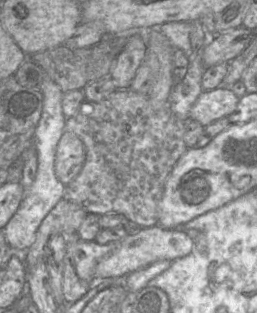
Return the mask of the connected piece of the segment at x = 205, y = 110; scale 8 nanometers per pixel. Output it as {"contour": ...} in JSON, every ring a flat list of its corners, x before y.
{"contour":[[225,85,212,90,204,90,192,106,190,118,206,126,219,118,231,114,235,110,239,99]]}

